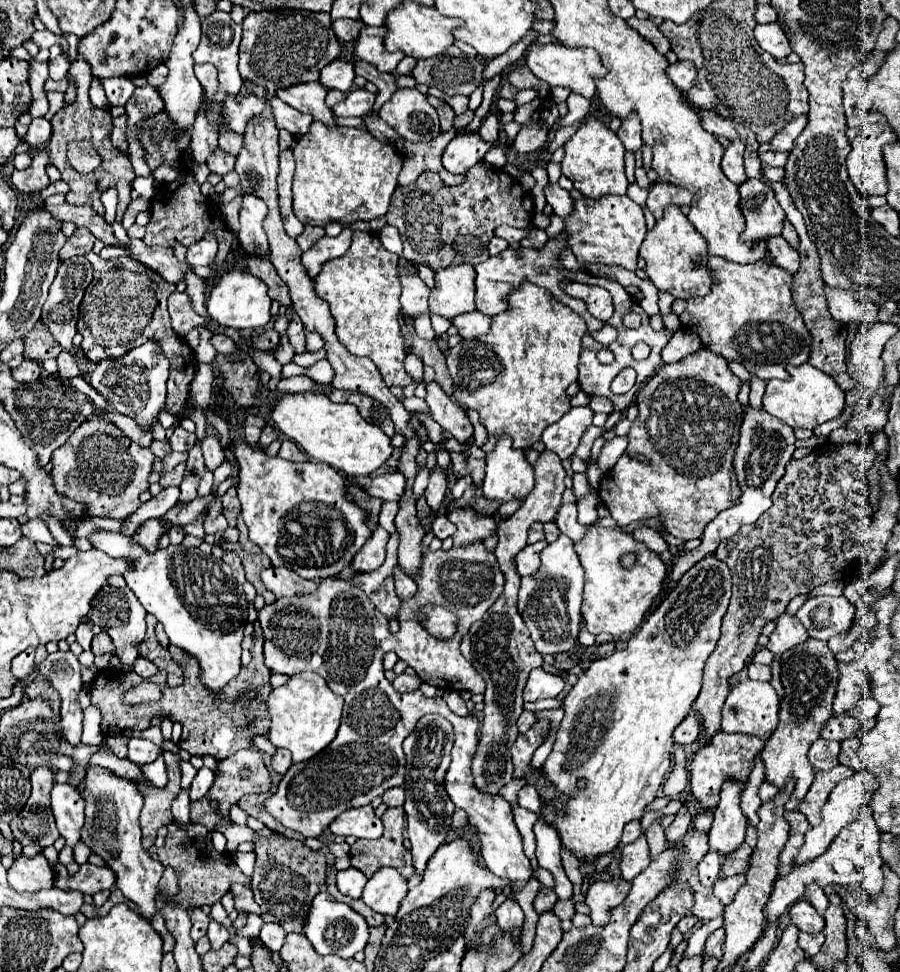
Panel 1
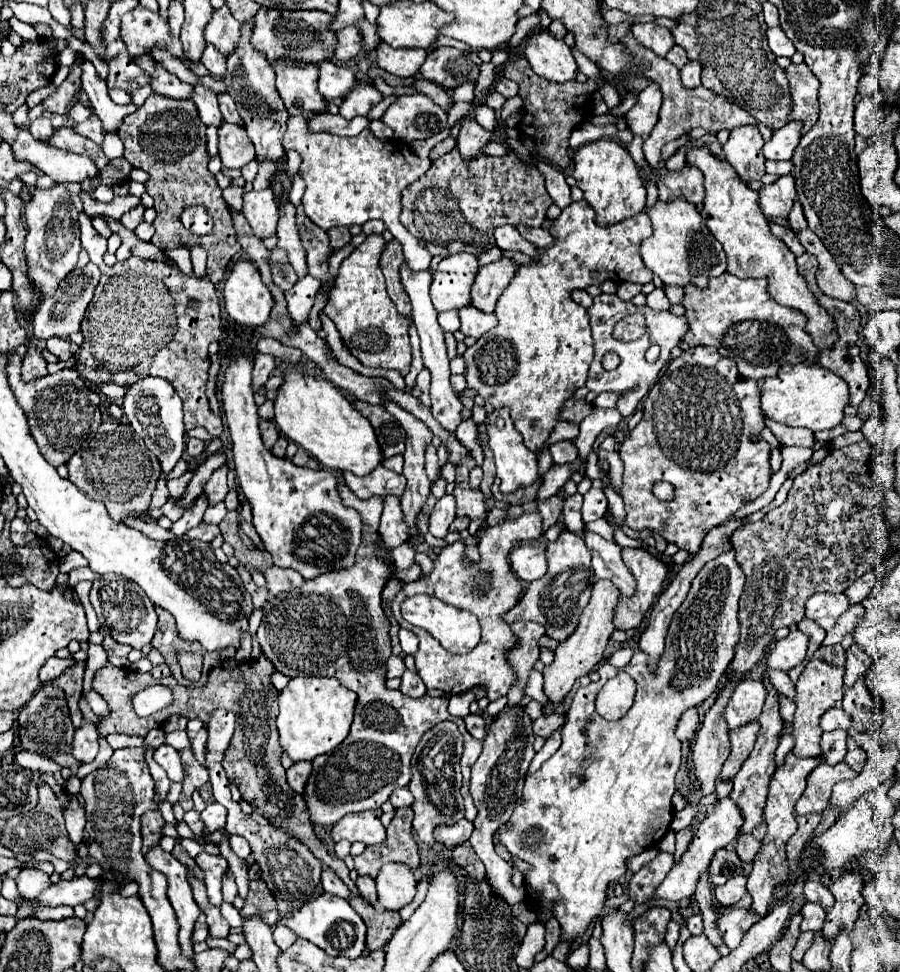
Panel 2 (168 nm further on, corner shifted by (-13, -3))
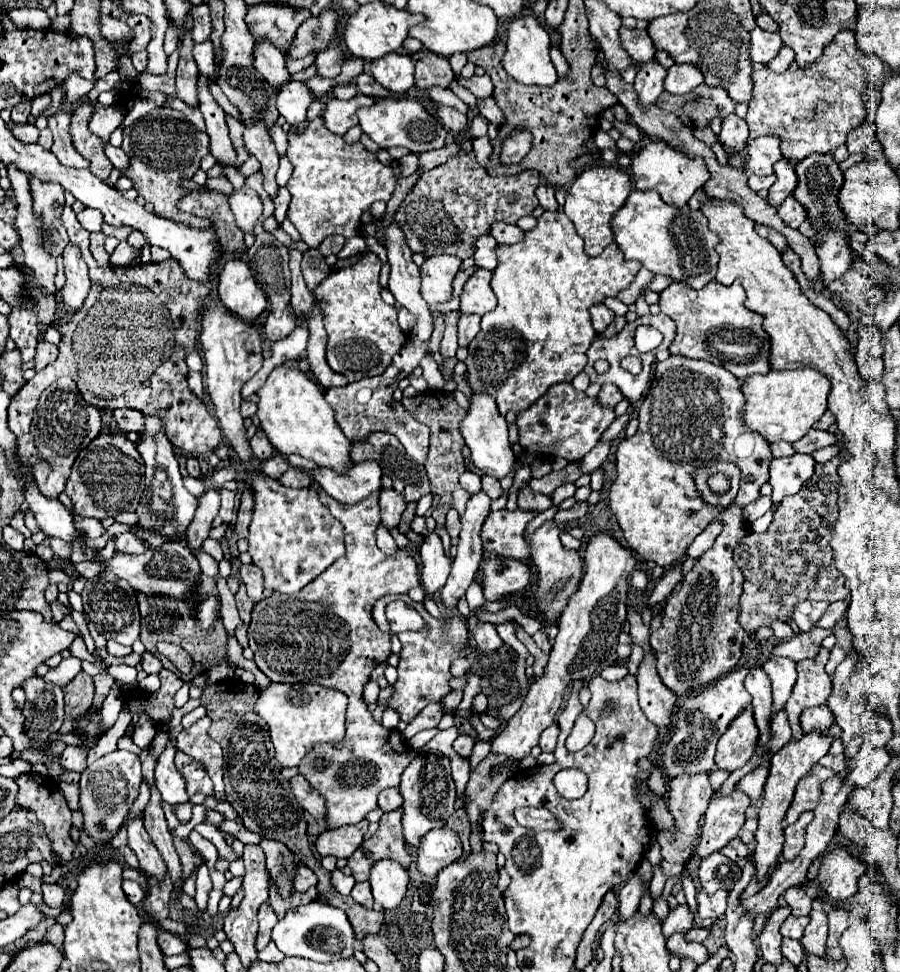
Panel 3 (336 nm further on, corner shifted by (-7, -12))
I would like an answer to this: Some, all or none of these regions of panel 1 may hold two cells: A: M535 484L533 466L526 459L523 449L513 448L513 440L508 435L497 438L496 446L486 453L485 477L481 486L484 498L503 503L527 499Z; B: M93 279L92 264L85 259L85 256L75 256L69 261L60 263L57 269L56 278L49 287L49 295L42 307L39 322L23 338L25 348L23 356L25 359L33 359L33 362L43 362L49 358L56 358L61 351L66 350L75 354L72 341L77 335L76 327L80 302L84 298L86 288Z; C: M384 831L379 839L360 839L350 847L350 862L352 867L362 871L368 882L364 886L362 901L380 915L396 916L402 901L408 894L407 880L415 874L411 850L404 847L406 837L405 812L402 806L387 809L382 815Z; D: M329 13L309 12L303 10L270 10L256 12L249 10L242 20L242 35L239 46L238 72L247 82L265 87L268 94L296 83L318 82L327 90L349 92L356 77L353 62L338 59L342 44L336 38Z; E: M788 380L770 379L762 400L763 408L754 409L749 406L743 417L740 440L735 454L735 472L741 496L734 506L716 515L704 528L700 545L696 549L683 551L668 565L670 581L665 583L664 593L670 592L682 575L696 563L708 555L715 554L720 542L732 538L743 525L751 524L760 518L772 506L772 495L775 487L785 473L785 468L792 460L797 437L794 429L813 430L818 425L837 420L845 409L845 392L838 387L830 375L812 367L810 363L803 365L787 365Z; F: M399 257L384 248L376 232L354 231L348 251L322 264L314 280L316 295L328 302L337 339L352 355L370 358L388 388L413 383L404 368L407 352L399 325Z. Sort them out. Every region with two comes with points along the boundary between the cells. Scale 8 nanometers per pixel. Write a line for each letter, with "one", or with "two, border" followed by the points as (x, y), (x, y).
A: one
B: two, border (39, 322), (48, 329), (49, 333), (63, 349)
C: two, border (368, 878), (381, 866), (391, 866), (406, 880)
D: two, border (337, 58), (334, 58), (319, 71), (317, 81)
E: two, border (763, 407), (769, 414), (776, 416), (793, 429)
F: one

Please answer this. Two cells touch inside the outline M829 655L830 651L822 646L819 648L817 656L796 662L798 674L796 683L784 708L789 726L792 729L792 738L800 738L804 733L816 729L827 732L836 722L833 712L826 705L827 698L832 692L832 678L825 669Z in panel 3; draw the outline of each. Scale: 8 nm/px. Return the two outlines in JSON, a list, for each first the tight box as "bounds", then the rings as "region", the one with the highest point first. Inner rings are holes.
[{"bounds":[784,646,832,738],"region":[[[822,646],[817,656],[796,662],[796,683],[784,708],[792,729],[792,738],[804,735],[800,727],[800,712],[803,712],[804,708],[826,704],[831,695],[832,678],[825,669],[829,655],[830,651]]]},{"bounds":[800,704,835,733],"region":[[[826,704],[818,705],[818,707],[804,708],[800,712],[800,727],[804,733],[813,730],[829,731],[829,728],[835,724],[835,717],[833,712]]]}]

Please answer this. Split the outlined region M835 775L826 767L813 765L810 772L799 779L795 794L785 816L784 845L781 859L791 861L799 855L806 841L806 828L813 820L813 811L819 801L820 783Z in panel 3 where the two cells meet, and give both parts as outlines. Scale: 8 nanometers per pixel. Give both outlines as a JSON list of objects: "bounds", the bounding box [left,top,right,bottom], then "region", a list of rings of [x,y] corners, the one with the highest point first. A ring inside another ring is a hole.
[{"bounds":[785,764,835,825],"region":[[[815,764],[807,775],[799,779],[795,786],[791,805],[785,816],[785,825],[795,823],[796,819],[804,812],[814,811],[817,801],[819,801],[820,783],[830,779],[832,775],[835,775],[833,771]]]},{"bounds":[781,811,814,861],"region":[[[807,811],[796,819],[795,823],[785,825],[784,828],[784,845],[782,847],[781,859],[791,861],[799,855],[806,841],[806,828],[809,822],[814,818],[813,811]]]}]

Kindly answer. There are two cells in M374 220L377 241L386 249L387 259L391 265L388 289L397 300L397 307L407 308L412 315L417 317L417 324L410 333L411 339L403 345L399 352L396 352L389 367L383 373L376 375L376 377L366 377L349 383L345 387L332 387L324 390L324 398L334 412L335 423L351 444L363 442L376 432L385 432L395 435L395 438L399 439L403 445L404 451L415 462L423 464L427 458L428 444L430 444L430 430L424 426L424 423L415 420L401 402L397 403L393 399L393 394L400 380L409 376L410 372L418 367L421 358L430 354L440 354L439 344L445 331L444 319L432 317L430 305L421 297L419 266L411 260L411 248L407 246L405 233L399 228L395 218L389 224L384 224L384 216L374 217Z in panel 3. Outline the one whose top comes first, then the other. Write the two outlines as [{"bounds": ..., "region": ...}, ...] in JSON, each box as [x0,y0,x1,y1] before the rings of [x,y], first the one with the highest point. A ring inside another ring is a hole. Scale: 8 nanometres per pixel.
[{"bounds":[374,216,433,342],"region":[[[384,216],[374,217],[374,226],[376,226],[376,238],[379,244],[387,251],[387,259],[390,267],[389,284],[388,289],[391,291],[397,300],[397,307],[407,308],[412,315],[417,317],[417,324],[413,327],[413,331],[410,333],[412,340],[418,340],[427,342],[430,339],[433,327],[432,327],[432,312],[430,311],[430,305],[428,305],[421,297],[420,294],[420,272],[419,266],[415,265],[412,259],[411,248],[407,246],[405,233],[399,228],[398,223],[393,218],[389,224],[384,224]]]},{"bounds":[324,317,445,464],"region":[[[432,317],[433,331],[430,339],[427,342],[408,340],[408,343],[405,343],[401,350],[393,356],[389,367],[380,375],[363,378],[354,383],[349,383],[345,387],[332,387],[324,390],[324,398],[334,412],[335,423],[351,444],[363,442],[376,432],[385,432],[395,435],[395,438],[399,439],[403,445],[404,451],[415,462],[423,464],[427,458],[428,444],[430,444],[430,430],[424,426],[424,423],[415,420],[401,402],[397,403],[393,399],[393,394],[400,380],[409,376],[410,372],[418,367],[421,358],[430,354],[440,354],[439,344],[445,331],[443,321],[443,318]]]}]

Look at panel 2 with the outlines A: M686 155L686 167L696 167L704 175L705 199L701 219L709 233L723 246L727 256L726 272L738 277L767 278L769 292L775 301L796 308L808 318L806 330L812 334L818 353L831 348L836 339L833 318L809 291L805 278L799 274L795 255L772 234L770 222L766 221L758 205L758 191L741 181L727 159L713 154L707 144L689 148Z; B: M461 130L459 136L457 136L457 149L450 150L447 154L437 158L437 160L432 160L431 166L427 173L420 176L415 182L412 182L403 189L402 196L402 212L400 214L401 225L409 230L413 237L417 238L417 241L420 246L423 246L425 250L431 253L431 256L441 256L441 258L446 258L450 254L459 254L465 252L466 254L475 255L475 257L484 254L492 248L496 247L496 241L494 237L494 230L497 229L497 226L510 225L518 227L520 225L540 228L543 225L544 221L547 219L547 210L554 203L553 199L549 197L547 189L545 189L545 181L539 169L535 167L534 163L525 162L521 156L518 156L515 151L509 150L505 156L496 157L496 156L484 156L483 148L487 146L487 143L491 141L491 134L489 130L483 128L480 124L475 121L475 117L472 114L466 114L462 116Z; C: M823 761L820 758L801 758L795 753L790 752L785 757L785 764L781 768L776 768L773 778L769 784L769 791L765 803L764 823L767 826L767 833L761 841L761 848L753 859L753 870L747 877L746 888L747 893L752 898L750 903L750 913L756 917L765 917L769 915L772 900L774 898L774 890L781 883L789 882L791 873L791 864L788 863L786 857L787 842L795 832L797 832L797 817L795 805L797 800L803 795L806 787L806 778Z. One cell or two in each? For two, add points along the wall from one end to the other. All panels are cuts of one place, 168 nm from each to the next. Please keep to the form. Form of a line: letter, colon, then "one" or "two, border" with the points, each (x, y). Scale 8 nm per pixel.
A: one
B: two, border (456, 149), (465, 162), (474, 160), (482, 155)
C: one

